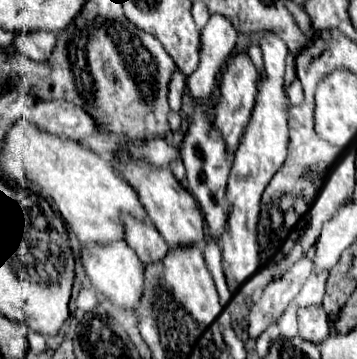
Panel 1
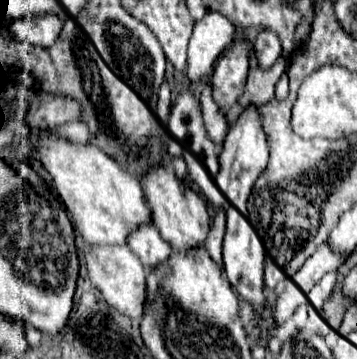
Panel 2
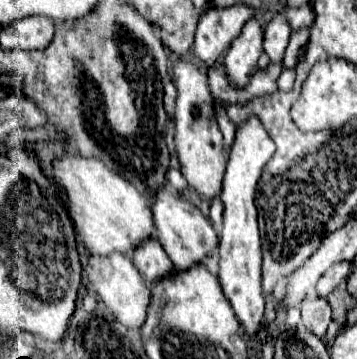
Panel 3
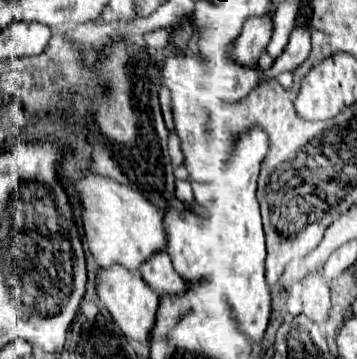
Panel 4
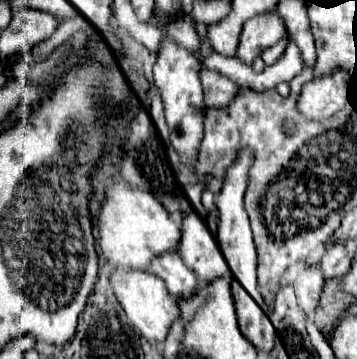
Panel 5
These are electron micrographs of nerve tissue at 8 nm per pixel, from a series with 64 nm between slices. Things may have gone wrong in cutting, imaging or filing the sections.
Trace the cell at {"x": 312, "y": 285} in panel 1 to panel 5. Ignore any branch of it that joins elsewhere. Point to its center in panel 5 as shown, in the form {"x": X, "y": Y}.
{"x": 339, "y": 259}

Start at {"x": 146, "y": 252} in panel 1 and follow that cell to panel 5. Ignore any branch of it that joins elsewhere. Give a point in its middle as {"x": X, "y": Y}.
{"x": 180, "y": 281}

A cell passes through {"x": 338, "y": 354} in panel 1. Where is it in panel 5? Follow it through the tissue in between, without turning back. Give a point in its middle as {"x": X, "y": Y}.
{"x": 352, "y": 342}

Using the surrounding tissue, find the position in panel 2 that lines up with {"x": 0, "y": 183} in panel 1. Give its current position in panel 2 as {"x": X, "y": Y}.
{"x": 0, "y": 176}

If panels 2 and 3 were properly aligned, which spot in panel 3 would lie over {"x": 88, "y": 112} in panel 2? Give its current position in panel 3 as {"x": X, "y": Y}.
{"x": 82, "y": 117}

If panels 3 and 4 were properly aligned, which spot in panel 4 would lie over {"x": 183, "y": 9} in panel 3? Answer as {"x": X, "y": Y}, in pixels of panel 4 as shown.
{"x": 181, "y": 15}

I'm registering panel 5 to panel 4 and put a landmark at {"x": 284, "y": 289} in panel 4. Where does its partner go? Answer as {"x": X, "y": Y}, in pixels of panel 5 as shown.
{"x": 276, "y": 298}

